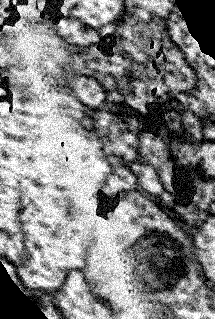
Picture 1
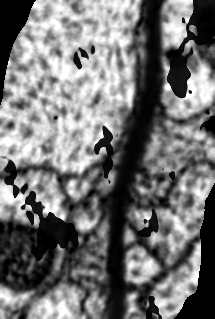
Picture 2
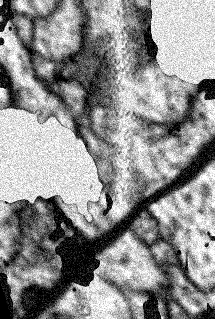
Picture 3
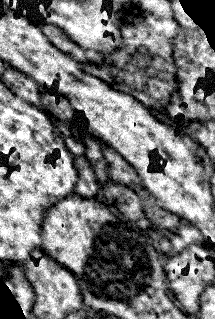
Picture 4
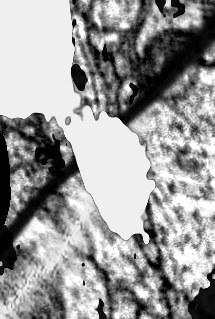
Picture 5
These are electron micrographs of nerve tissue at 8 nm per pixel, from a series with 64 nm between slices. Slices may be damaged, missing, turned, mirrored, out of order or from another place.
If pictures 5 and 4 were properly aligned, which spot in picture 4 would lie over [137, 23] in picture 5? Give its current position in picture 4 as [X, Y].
[167, 274]

